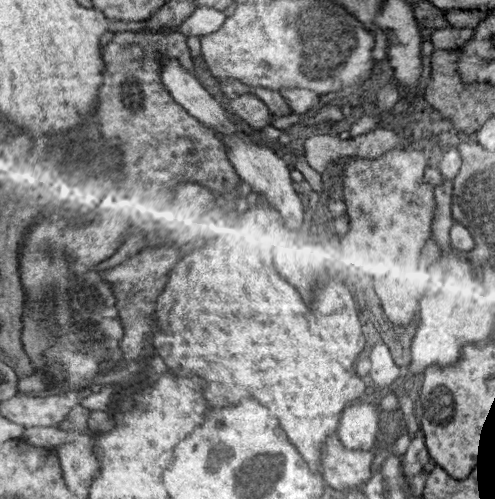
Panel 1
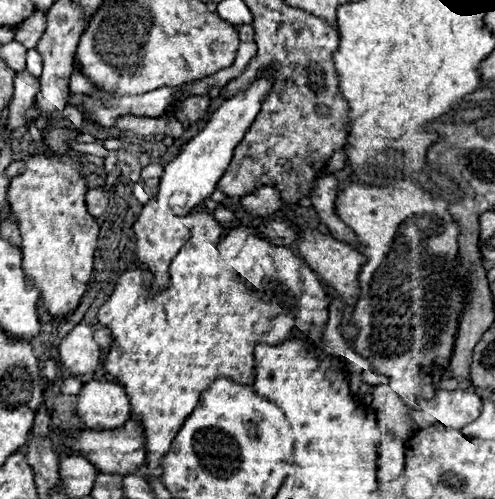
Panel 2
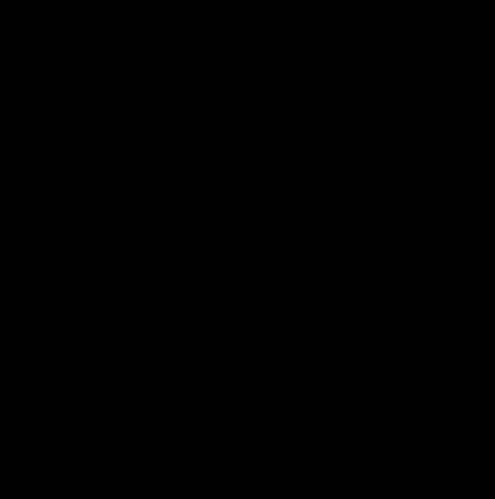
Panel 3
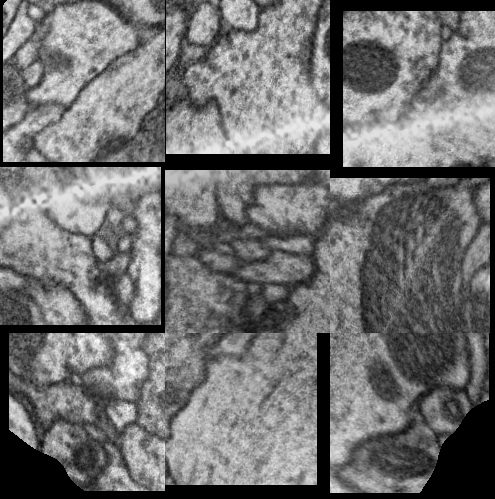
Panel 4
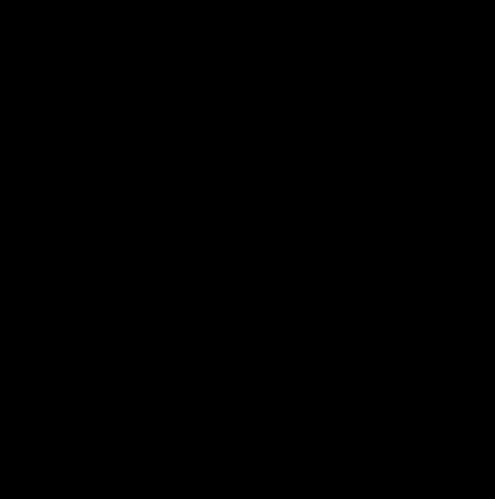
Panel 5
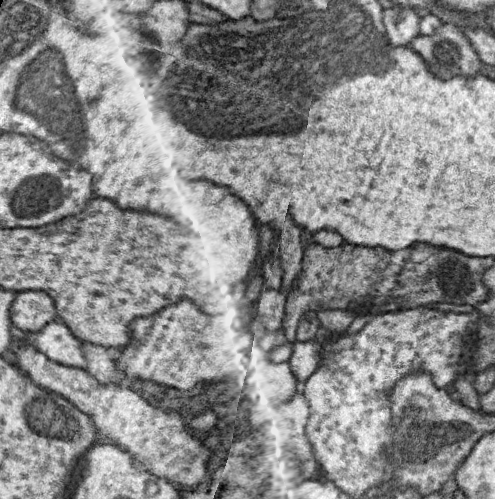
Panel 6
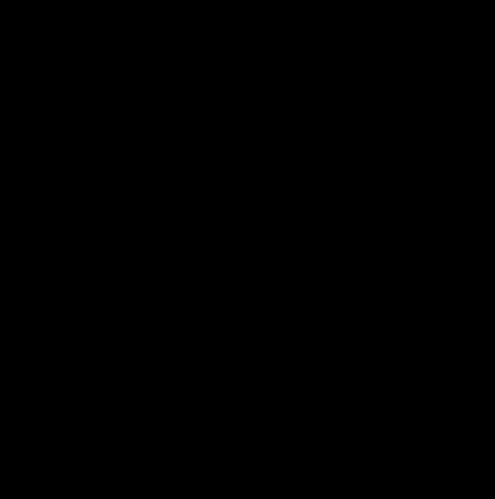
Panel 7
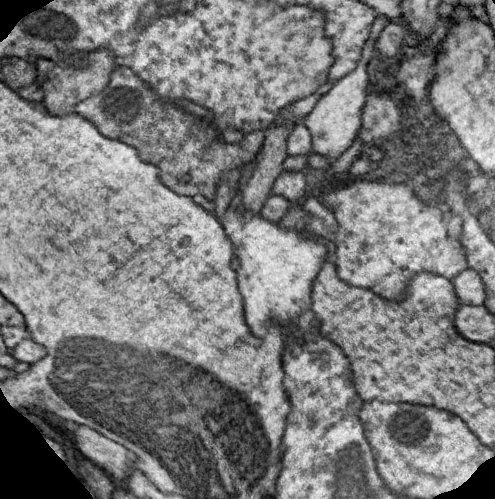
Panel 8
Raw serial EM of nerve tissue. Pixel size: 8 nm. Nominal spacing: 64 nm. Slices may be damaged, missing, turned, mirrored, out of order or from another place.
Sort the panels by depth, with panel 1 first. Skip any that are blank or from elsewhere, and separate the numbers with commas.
1, 2, 4, 6, 8

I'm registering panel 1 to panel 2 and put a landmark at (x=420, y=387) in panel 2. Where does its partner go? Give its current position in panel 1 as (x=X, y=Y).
(x=66, y=394)

